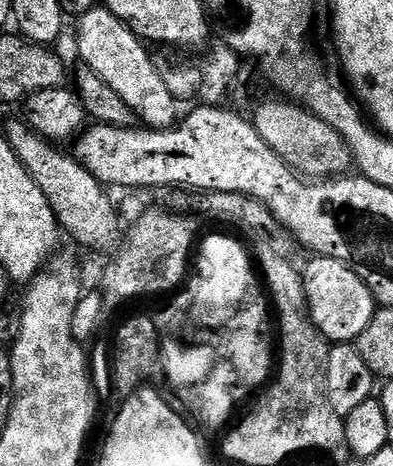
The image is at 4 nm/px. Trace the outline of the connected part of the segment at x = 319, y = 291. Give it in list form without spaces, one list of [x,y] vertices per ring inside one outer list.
[[[321,258],[310,259],[307,267],[302,267],[301,275],[304,294],[307,297],[307,312],[313,324],[331,344],[354,343],[373,320],[377,309],[371,289],[341,260]]]

